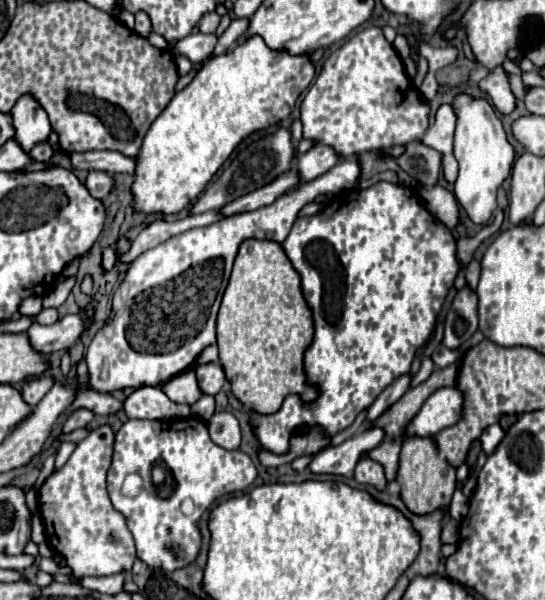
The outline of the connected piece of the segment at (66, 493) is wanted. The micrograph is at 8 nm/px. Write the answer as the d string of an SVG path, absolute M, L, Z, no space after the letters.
M108 425L94 429L78 443L70 459L38 489L38 509L50 547L66 559L74 575L104 577L130 571L136 559L134 539L106 493L106 473L112 461L114 431Z

